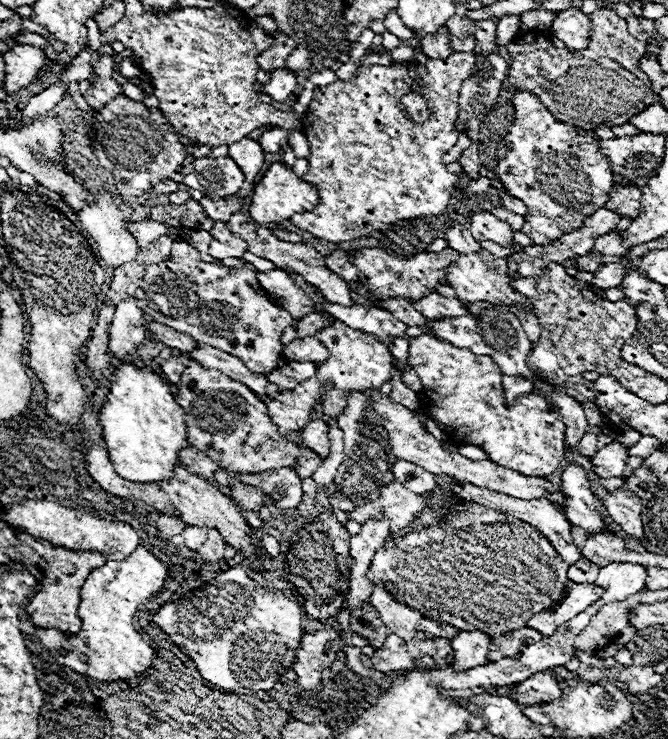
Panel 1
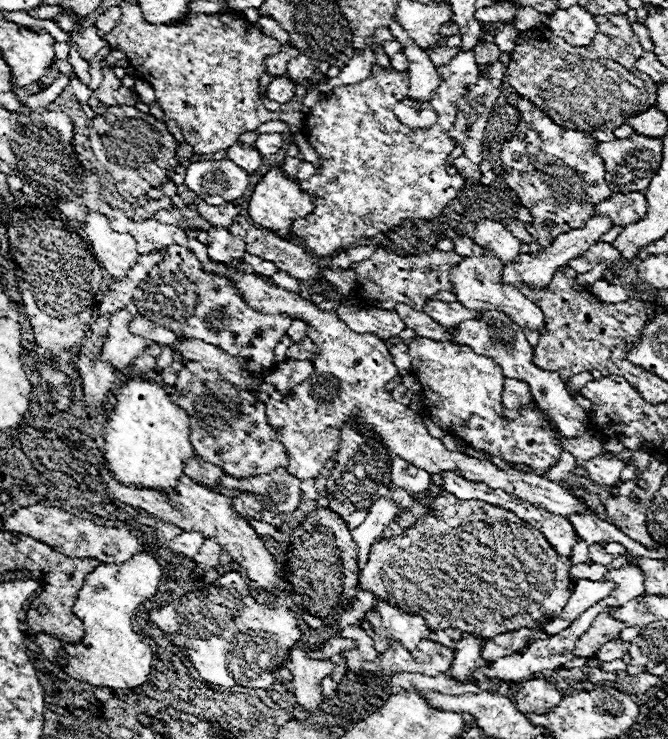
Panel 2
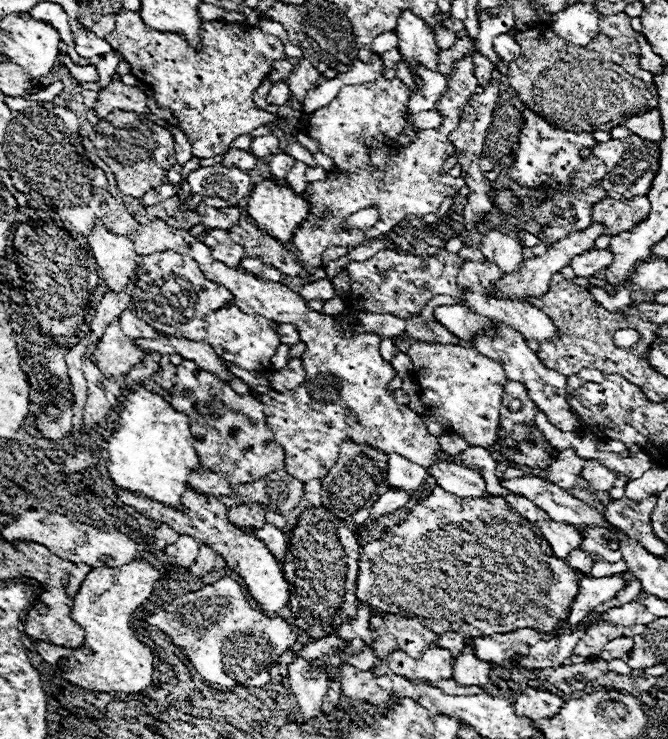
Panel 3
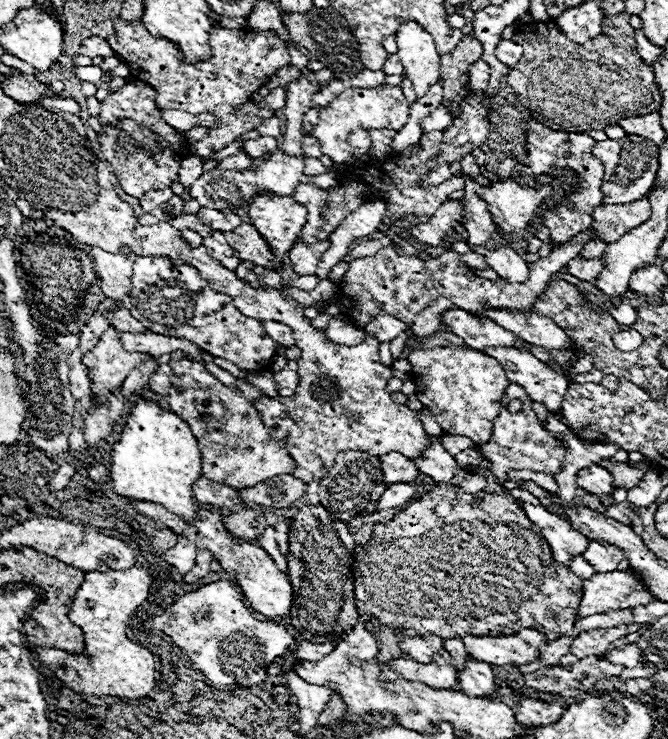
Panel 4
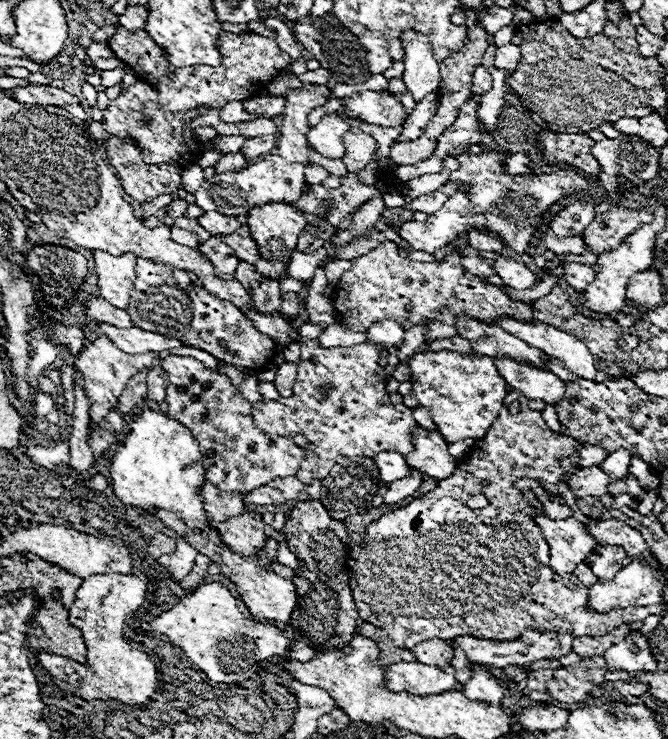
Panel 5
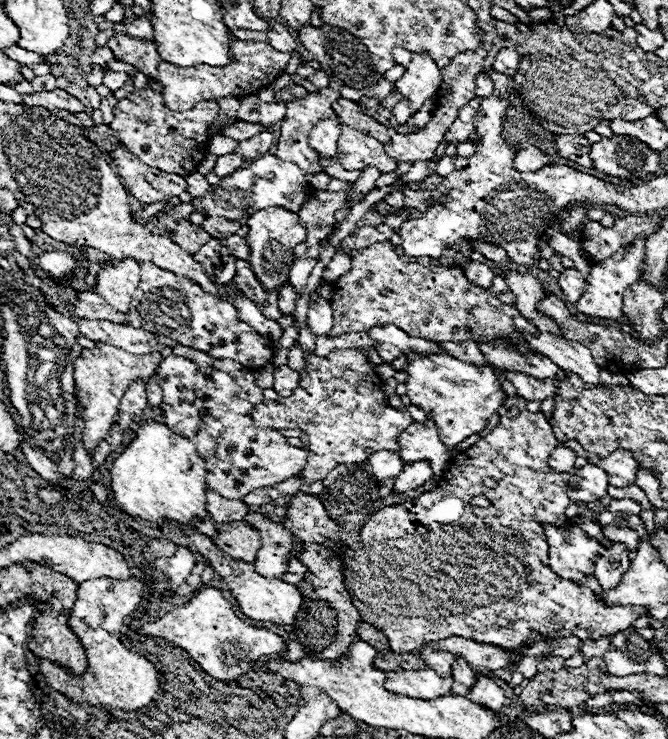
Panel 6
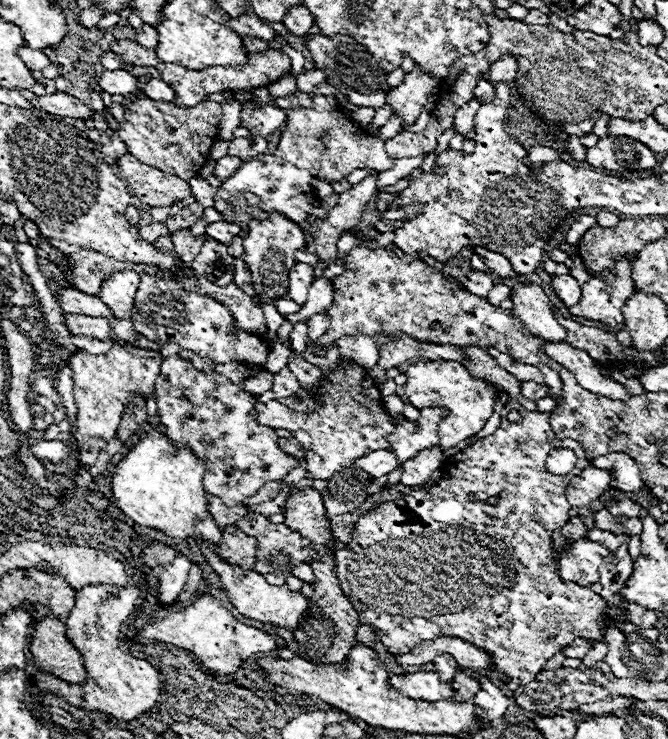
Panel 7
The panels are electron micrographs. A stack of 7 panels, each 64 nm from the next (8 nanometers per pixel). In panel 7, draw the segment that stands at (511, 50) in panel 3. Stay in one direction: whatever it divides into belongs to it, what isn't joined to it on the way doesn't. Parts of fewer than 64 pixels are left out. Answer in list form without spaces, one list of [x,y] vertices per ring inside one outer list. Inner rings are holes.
[[[504,54],[500,60],[496,60],[490,66],[488,80],[492,84],[496,84],[496,82],[514,82],[516,80],[516,74],[518,74],[518,62],[516,62],[516,58]]]

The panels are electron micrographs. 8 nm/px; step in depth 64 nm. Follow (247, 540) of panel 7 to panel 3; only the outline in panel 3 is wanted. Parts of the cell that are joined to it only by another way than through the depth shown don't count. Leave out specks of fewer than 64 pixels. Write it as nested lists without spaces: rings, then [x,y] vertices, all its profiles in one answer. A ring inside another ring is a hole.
[[[246,502],[246,504],[238,504],[230,508],[228,518],[242,528],[260,528],[264,526],[264,508],[256,502]]]

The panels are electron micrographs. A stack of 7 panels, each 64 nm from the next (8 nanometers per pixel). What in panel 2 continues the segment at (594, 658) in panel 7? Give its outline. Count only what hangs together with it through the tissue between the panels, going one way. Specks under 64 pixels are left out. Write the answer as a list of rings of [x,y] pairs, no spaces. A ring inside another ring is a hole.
[[[604,608],[596,620],[590,624],[590,628],[578,638],[574,646],[574,654],[580,658],[594,656],[606,642],[618,638],[618,634],[626,628],[624,622],[614,618],[614,608]]]

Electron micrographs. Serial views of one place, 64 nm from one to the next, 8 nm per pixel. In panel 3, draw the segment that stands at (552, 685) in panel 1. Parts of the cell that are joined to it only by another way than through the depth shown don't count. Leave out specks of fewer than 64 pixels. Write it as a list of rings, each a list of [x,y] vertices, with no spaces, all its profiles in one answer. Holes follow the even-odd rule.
[[[526,686],[514,704],[516,714],[522,714],[530,720],[540,720],[540,718],[552,718],[560,708],[564,700],[550,690],[544,690],[542,686]]]

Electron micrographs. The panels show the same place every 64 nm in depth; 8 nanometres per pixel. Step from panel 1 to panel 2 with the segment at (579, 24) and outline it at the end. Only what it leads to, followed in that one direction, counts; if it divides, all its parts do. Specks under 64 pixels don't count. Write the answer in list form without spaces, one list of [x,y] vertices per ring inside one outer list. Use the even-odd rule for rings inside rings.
[[[578,4],[570,6],[568,10],[556,10],[550,16],[548,28],[572,46],[588,46],[598,30],[594,16]]]

